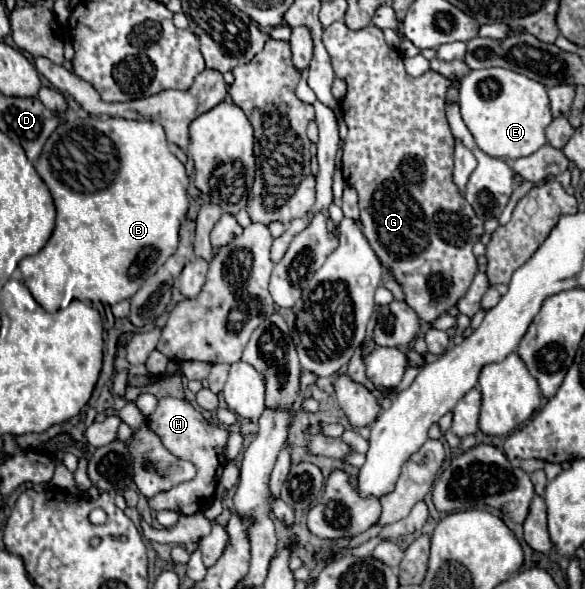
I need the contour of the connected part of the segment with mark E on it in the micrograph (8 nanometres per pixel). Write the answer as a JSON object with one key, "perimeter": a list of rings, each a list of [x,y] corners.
{"perimeter":[[[506,68],[472,70],[460,84],[460,114],[480,150],[494,158],[522,158],[546,144],[544,130],[552,122],[546,88]]]}

